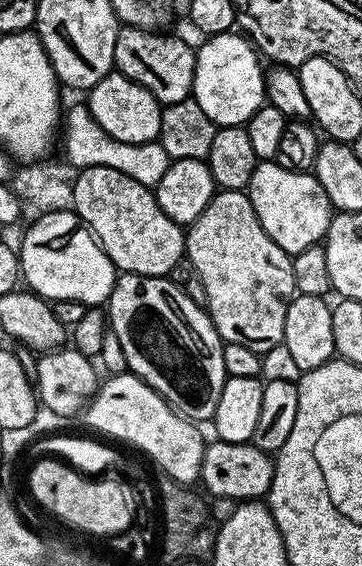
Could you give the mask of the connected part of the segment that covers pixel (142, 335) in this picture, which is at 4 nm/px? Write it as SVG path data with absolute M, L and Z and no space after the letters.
M132 272L122 273L116 279L111 298L105 305L106 315L109 317L109 328L117 334L117 342L121 342L121 350L125 350L125 358L127 359L127 367L134 372L136 376L145 381L154 392L158 392L180 416L186 416L192 422L200 422L199 420L210 421L217 410L217 402L221 398L221 390L227 381L227 371L225 370L225 358L223 357L224 340L219 336L219 332L213 326L211 317L197 302L193 302L193 298L186 296L178 284L174 280L166 276L138 276Z

